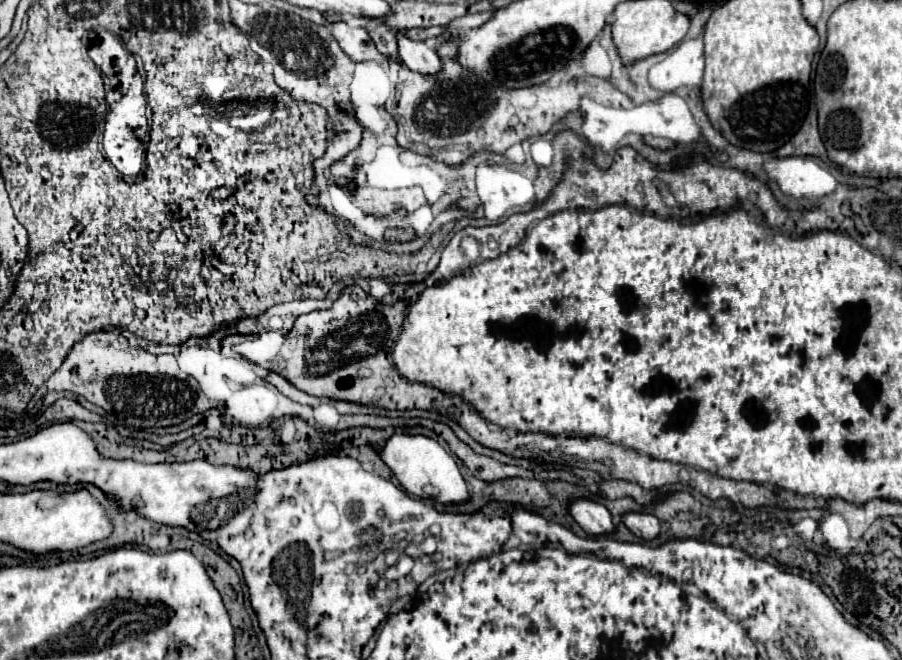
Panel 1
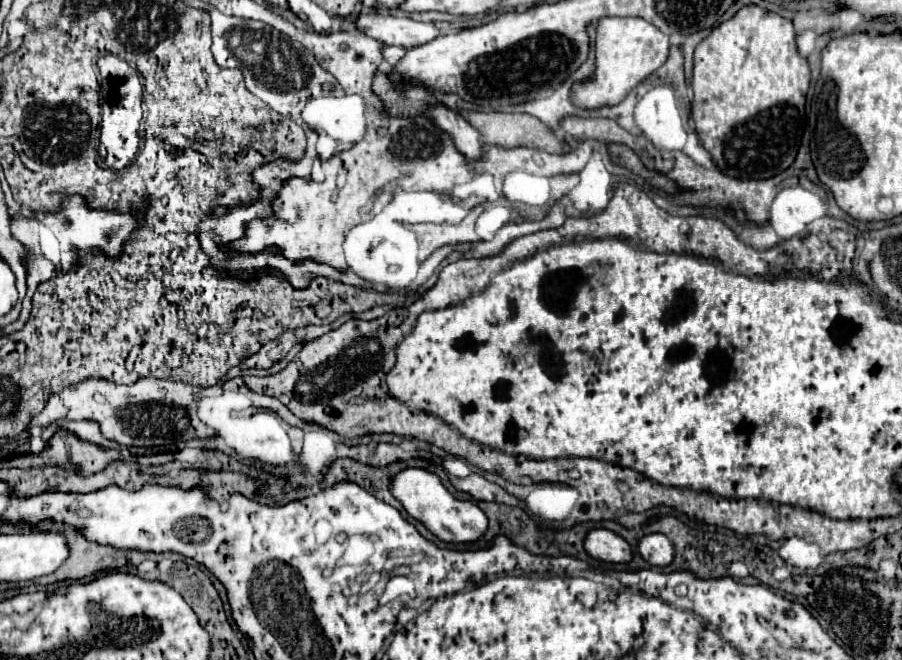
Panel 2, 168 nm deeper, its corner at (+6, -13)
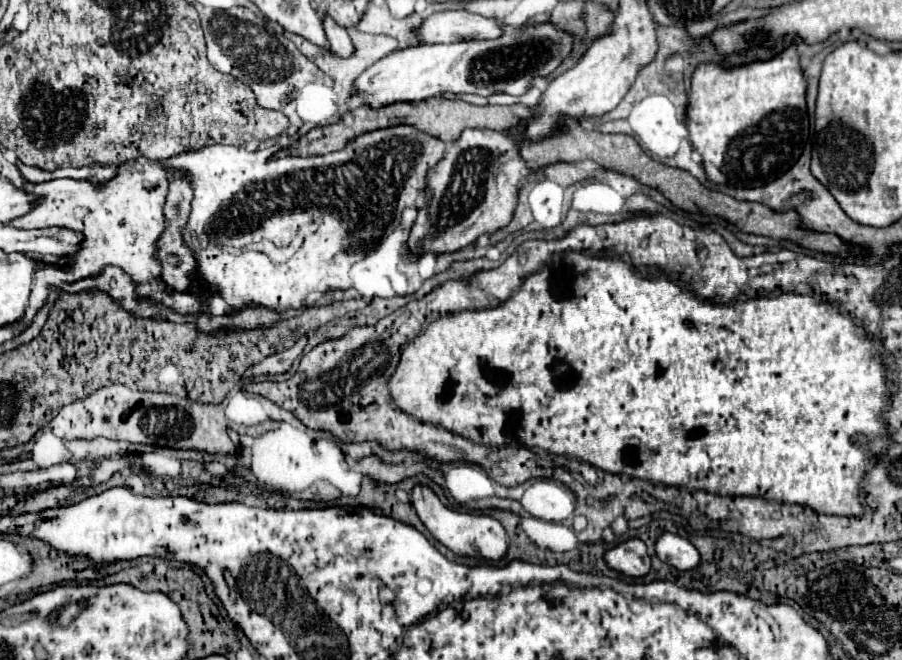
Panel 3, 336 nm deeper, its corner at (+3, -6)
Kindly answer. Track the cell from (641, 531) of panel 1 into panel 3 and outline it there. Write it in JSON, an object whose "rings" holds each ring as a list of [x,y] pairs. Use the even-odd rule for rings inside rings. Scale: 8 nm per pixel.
{"rings":[[[665,532],[657,540],[655,552],[657,552],[661,562],[665,562],[681,572],[695,570],[701,562],[701,554],[697,552],[697,548],[689,540],[681,538],[677,534],[669,534],[669,532]]]}

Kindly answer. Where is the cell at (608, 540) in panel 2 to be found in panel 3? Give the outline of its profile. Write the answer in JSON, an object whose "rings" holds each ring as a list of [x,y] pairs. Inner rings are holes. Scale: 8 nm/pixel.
{"rings":[[[637,538],[611,548],[605,554],[605,562],[609,568],[631,578],[643,578],[651,570],[651,558],[647,554],[647,546]]]}

